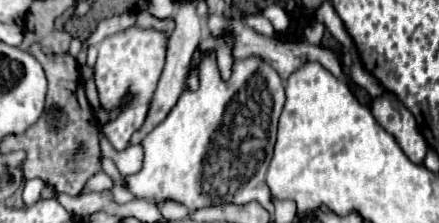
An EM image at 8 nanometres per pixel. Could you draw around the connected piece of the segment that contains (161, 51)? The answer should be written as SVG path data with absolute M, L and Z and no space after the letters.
M132 27L128 31L106 37L98 45L98 61L94 67L94 79L96 79L98 93L100 93L100 103L104 107L112 109L120 103L120 99L126 91L130 91L134 95L128 109L122 111L118 115L118 119L106 123L102 129L106 139L114 145L116 151L124 151L128 147L130 133L134 133L134 129L138 129L138 125L142 125L142 121L146 117L146 109L150 105L154 85L158 83L158 77L162 73L162 65L166 59L166 43L168 43L168 39L158 31Z

